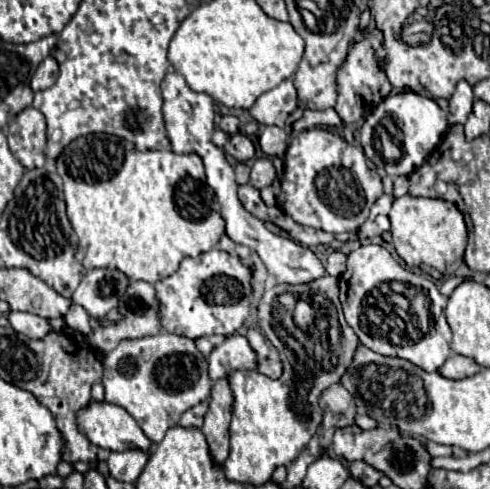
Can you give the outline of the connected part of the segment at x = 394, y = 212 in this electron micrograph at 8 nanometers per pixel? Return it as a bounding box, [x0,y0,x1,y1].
[389,196,467,278]

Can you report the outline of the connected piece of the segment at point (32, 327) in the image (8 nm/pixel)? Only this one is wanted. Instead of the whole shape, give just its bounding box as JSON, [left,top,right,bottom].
[9,312,53,340]

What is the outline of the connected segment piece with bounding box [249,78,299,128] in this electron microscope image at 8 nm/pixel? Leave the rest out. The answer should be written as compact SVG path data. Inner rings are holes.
M283 80L277 88L261 94L261 98L255 102L255 106L249 110L251 116L261 124L273 124L279 128L285 128L289 114L293 114L299 108L297 90L293 86L293 80Z

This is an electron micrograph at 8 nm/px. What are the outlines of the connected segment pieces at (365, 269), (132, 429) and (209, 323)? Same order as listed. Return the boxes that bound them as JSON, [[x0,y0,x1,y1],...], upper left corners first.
[[339,244,451,372],[77,402,151,450],[153,248,251,340]]

